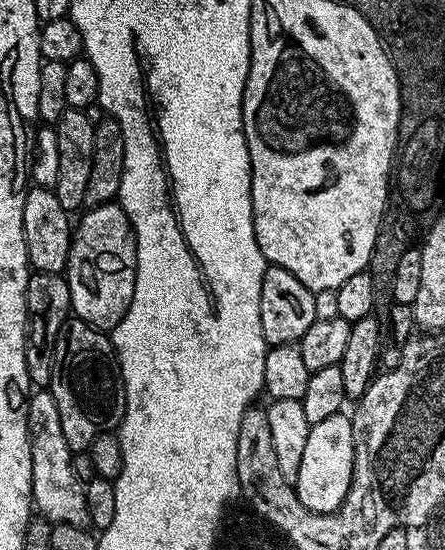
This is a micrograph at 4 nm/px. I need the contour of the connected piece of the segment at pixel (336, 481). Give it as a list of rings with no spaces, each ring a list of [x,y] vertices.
[[[348,413],[327,416],[327,420],[319,420],[319,424],[310,426],[310,435],[304,445],[304,453],[299,463],[299,472],[295,483],[297,499],[305,510],[316,514],[333,514],[345,502],[349,485],[353,479],[353,420]]]

